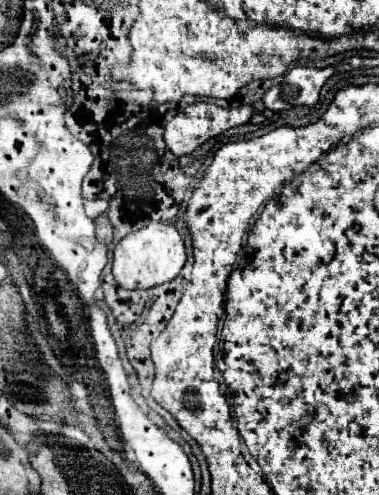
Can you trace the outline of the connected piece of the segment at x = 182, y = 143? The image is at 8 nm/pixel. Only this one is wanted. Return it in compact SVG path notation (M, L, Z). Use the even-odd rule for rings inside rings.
M196 101L196 103L192 103L192 105L188 105L186 109L182 109L174 119L170 119L170 121L166 123L164 141L166 141L166 145L170 147L170 151L172 151L176 157L182 157L182 155L188 155L188 153L192 153L194 149L198 149L198 147L200 147L202 143L206 143L208 139L224 133L226 129L248 123L248 119L252 117L252 113L254 113L254 109L252 109L250 105L218 107L218 105L212 105L212 103L206 103L206 101Z

